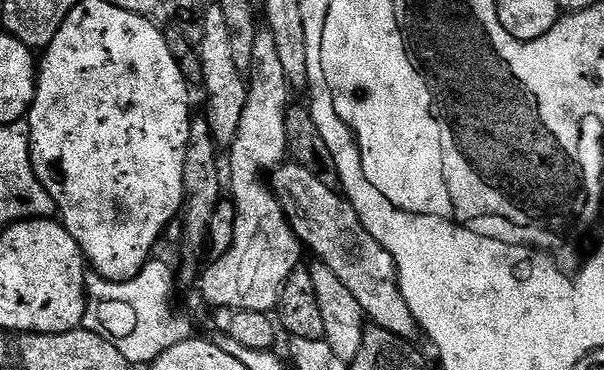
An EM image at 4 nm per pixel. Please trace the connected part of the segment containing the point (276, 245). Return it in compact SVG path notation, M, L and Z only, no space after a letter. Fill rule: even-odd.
M257 31L252 70L246 79L246 110L242 110L242 123L230 145L229 152L232 153L228 156L228 164L226 160L227 175L228 172L232 175L230 199L236 206L234 242L226 254L215 257L211 261L213 264L203 269L198 285L205 302L212 304L213 309L237 308L271 313L279 305L286 278L290 278L292 271L302 264L299 238L288 225L288 218L275 192L265 181L264 184L260 181L264 172L265 176L275 172L288 156L286 114L290 107L290 85L272 32Z

